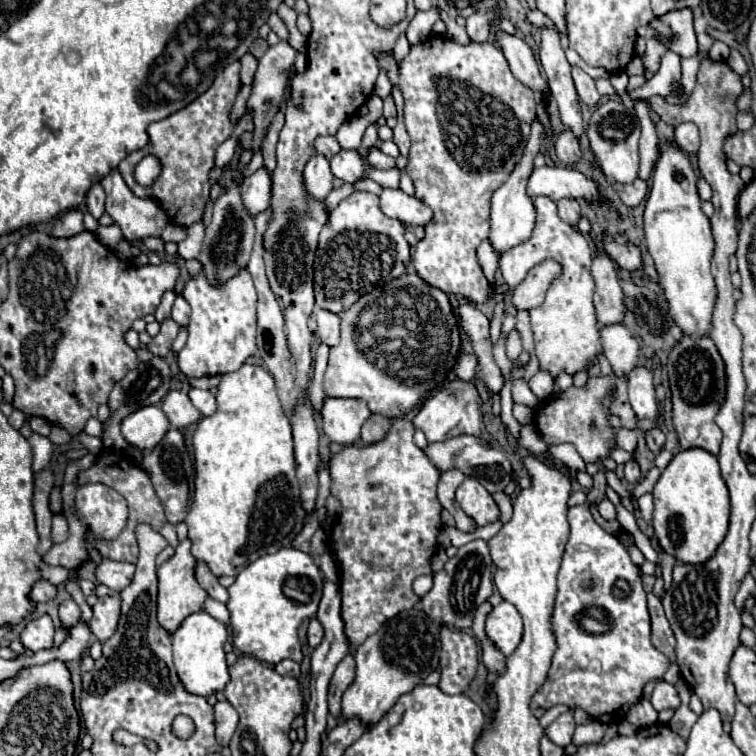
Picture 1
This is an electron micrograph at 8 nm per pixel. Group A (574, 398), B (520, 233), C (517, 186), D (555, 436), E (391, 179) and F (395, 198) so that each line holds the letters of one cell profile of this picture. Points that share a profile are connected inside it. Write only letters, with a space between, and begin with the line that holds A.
A D
B C
E
F

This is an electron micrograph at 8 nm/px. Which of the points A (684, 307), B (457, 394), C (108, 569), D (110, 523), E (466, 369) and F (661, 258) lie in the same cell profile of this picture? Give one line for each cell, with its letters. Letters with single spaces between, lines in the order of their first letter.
A F
B
C
D
E

